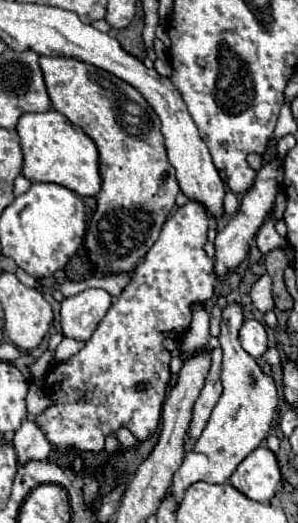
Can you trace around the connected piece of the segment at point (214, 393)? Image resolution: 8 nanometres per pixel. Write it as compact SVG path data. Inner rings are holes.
M215 348L215 350L211 350L211 370L205 378L205 386L193 406L193 420L189 426L187 440L185 440L185 450L191 450L195 440L201 436L201 432L211 416L211 410L215 408L215 404L223 392L219 376L221 376L221 348Z

